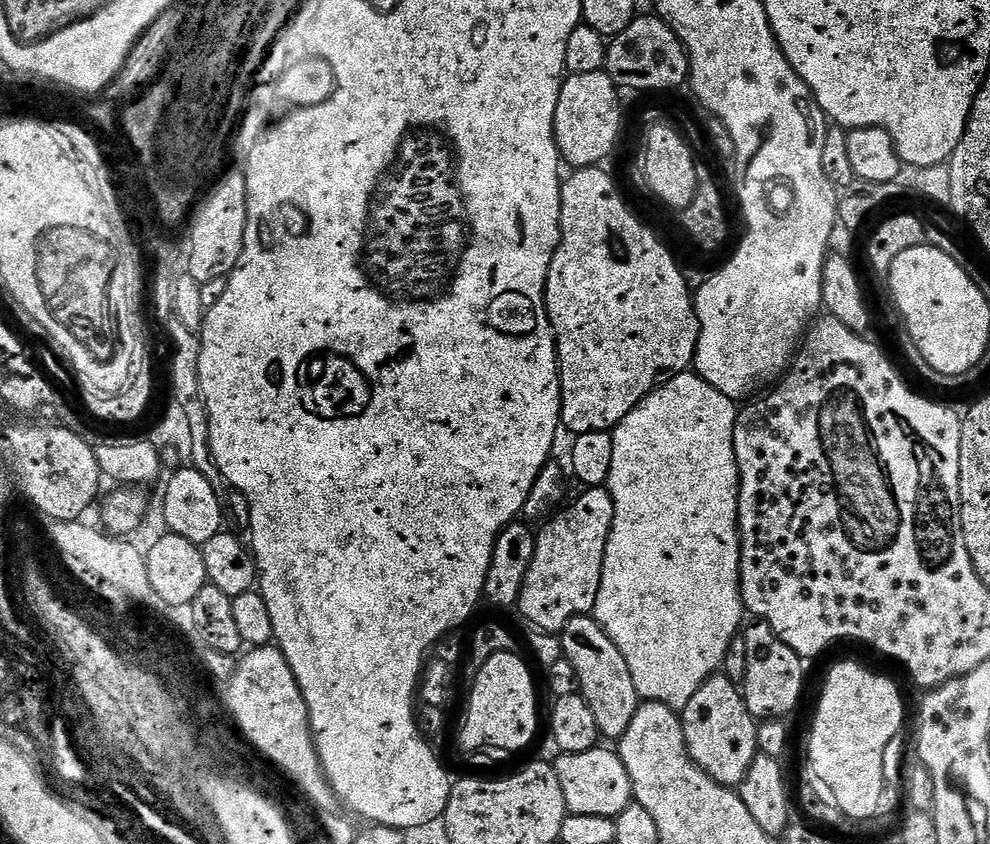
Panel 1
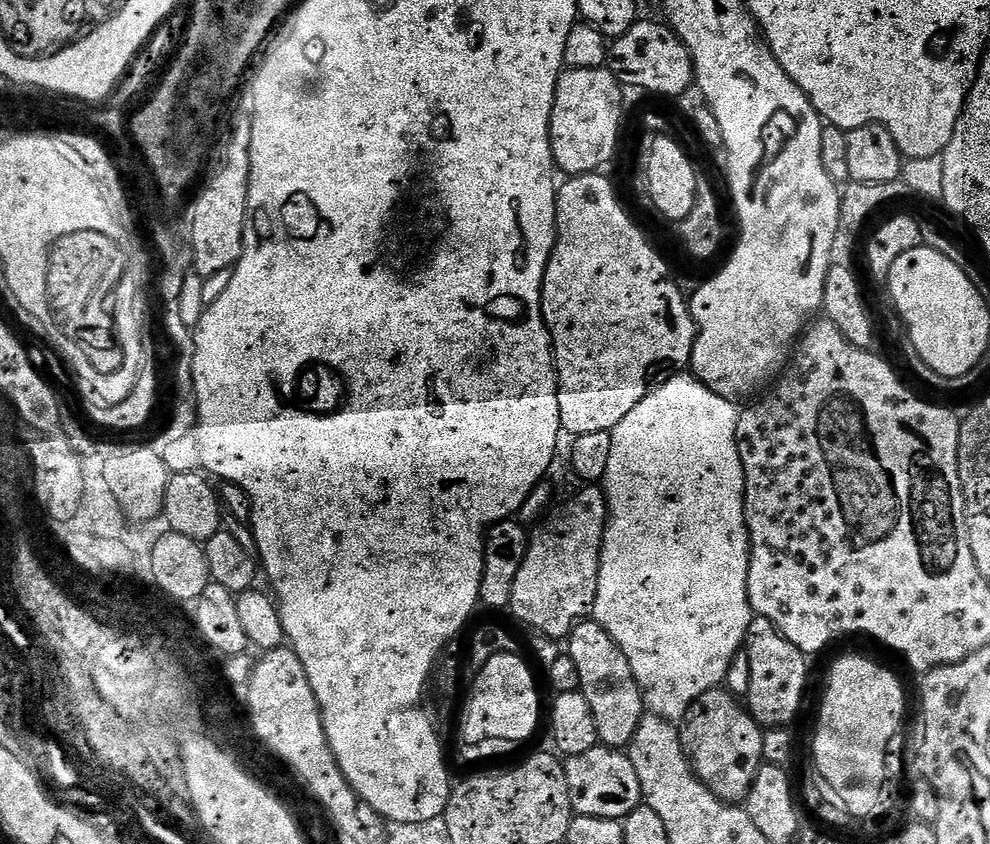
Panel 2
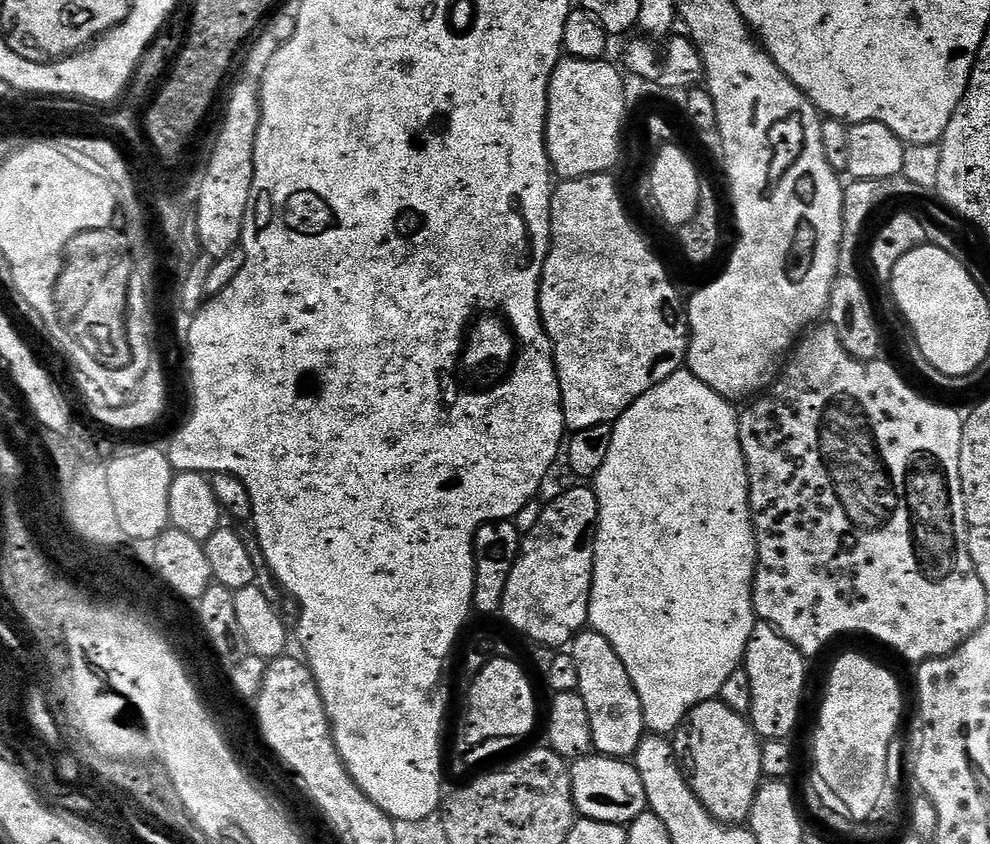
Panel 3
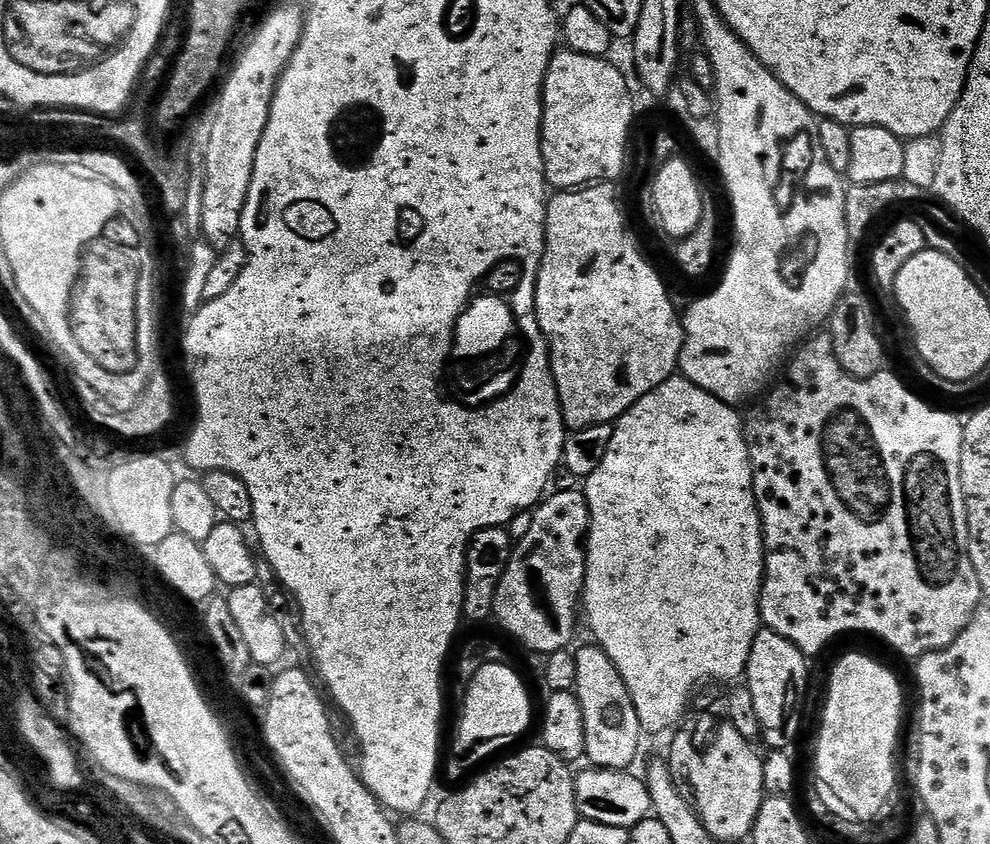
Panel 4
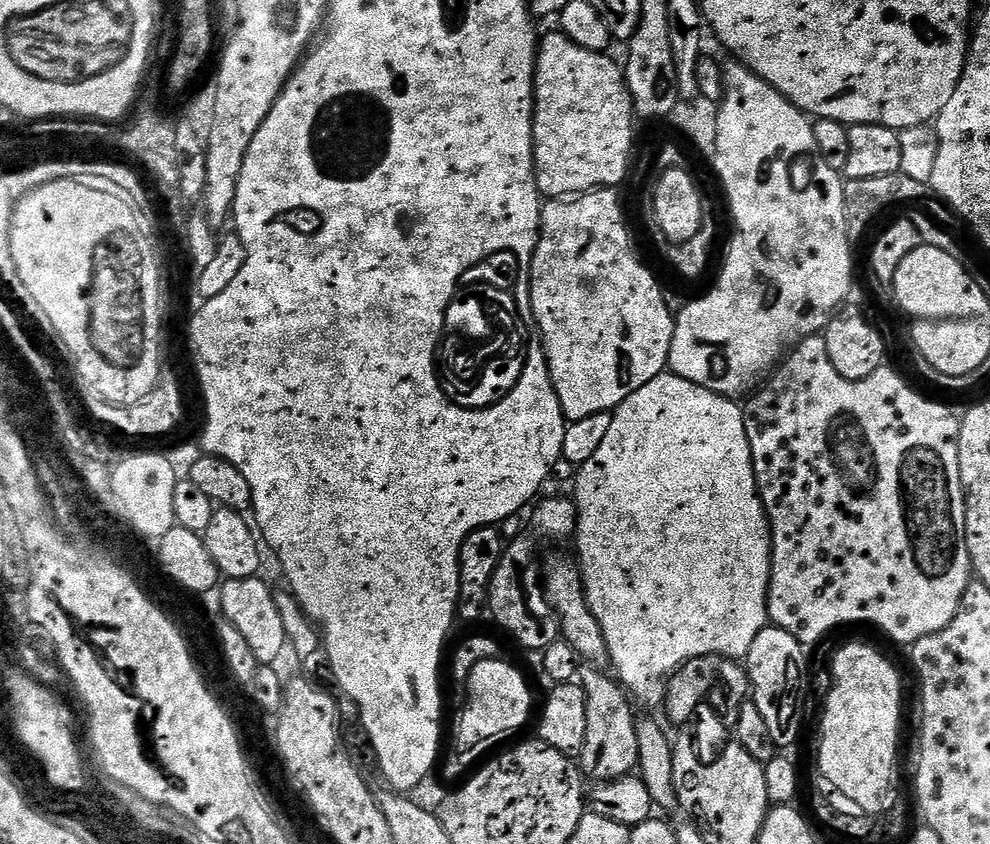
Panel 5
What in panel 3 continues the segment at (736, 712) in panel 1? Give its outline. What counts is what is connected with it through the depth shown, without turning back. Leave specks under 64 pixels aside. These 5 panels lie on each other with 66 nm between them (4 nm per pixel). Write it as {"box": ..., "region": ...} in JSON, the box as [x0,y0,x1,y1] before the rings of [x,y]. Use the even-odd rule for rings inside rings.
{"box":[674,698,764,826],"region":[[[719,698],[702,702],[688,711],[688,717],[685,718],[683,724],[676,729],[674,733],[674,751],[680,767],[684,769],[687,775],[688,784],[694,790],[698,802],[702,802],[702,806],[706,806],[706,810],[709,814],[713,816],[715,820],[721,820],[723,824],[730,824],[733,826],[743,825],[745,821],[747,821],[749,814],[752,812],[754,798],[758,794],[758,790],[762,783],[762,777],[764,776],[764,771],[762,770],[762,741],[760,737],[756,735],[756,731],[752,729],[749,717],[747,715],[735,713],[734,710],[730,710],[730,707],[724,705]]]}

